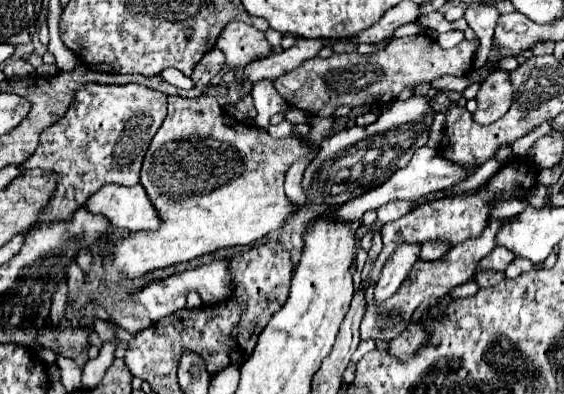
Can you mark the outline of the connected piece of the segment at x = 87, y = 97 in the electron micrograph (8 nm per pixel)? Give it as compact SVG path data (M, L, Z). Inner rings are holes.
M85 84L79 90L79 98L73 100L67 114L59 122L55 122L53 126L41 132L39 148L19 166L21 172L41 168L45 172L51 172L57 180L57 190L53 192L53 198L49 200L47 208L43 208L43 214L39 214L39 220L31 224L31 228L39 224L51 224L57 220L71 220L71 216L79 206L83 206L87 196L97 192L103 184L113 182L121 186L135 186L139 182L145 150L149 148L149 142L163 124L165 116L167 116L167 96L163 92L151 90L141 84L127 84L127 86Z

